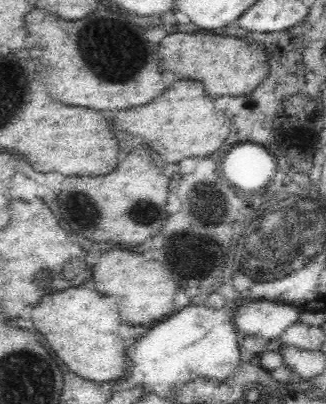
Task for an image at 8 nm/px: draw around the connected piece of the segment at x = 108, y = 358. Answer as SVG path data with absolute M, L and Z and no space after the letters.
M71 287L53 295L45 295L33 307L33 323L45 335L51 349L79 377L103 383L113 381L125 373L127 353L123 339L117 333L121 321L113 297L83 287Z

